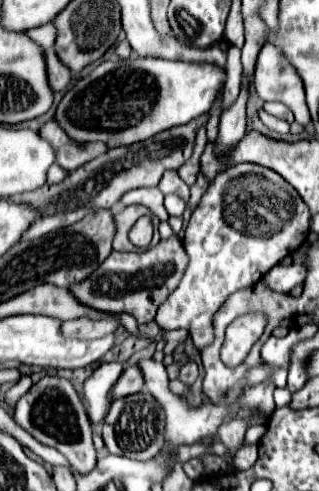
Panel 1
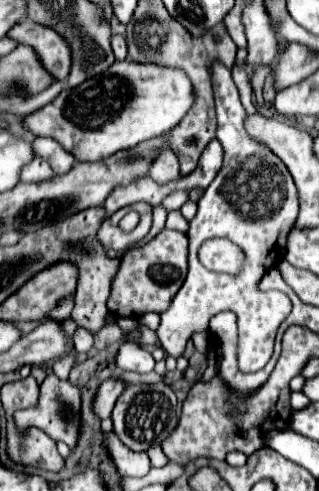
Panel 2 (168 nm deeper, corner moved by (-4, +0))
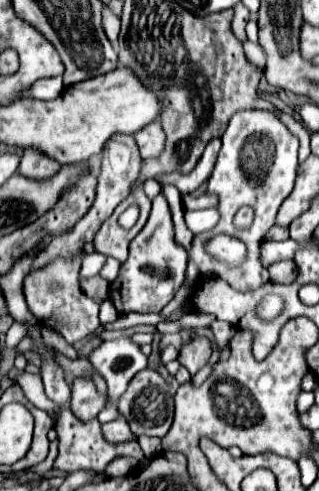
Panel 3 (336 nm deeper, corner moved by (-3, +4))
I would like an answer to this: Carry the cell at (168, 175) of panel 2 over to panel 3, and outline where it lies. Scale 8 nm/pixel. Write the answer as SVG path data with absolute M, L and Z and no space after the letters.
M153 120L147 128L141 128L139 132L135 132L135 140L139 146L139 152L143 158L153 158L159 156L163 150L163 142L165 142L165 134L161 130L161 122Z

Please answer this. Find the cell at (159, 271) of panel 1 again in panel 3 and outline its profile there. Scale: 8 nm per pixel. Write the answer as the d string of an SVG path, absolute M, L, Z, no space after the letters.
M161 192L153 198L153 208L147 224L129 246L127 262L121 264L117 280L111 282L109 300L113 302L119 314L161 312L173 300L179 286L185 282L185 268L187 268L187 250L175 242L169 204Z

